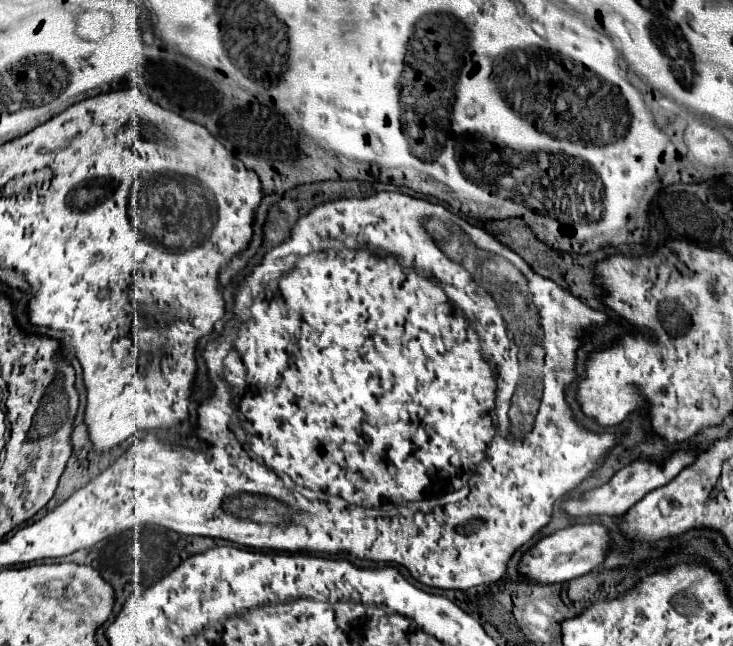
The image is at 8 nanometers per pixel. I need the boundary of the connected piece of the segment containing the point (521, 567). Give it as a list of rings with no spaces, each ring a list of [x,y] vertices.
[[[574,524],[570,528],[558,530],[552,536],[538,540],[528,552],[522,554],[518,562],[518,574],[530,584],[560,584],[570,582],[578,576],[588,574],[592,568],[604,562],[604,552],[608,548],[608,532],[598,524]]]

